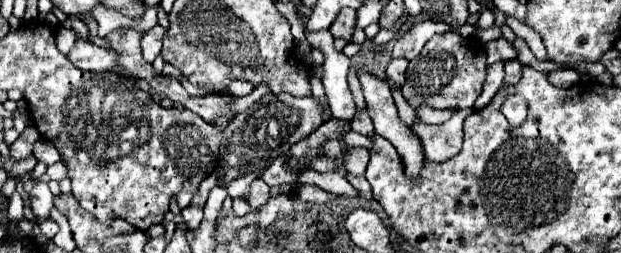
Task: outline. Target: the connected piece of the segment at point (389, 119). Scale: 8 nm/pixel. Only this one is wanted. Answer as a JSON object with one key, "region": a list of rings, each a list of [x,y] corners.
{"region":[[[360,72],[358,74],[360,78],[360,84],[362,84],[362,92],[364,92],[364,98],[366,98],[366,108],[368,108],[368,114],[370,118],[374,120],[374,128],[376,128],[376,134],[386,138],[400,154],[402,158],[402,164],[404,164],[404,172],[410,180],[418,180],[418,174],[422,170],[422,162],[424,162],[424,152],[422,152],[422,144],[418,140],[418,136],[412,132],[412,128],[408,124],[402,122],[402,118],[398,116],[398,110],[394,106],[394,100],[392,100],[392,94],[390,94],[390,88],[384,80],[378,80],[366,72]]]}

